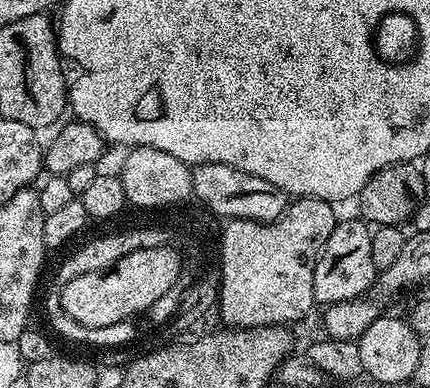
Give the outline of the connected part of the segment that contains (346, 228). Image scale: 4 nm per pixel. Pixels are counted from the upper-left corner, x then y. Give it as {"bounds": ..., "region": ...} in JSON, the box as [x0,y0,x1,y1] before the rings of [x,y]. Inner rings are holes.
{"bounds":[313,217,379,305],"region":[[[360,217],[342,218],[335,225],[335,229],[331,229],[331,237],[327,237],[315,265],[313,297],[318,304],[328,305],[359,299],[366,294],[365,290],[369,286],[374,286],[379,272],[375,261],[371,261],[372,236],[370,224]]]}

